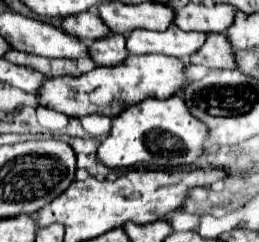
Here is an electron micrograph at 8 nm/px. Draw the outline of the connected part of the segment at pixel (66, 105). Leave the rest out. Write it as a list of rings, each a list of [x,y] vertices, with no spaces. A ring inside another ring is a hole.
[[[148,54],[148,56],[128,56],[120,66],[100,66],[94,68],[82,76],[58,76],[58,78],[44,78],[36,100],[40,106],[44,108],[52,108],[56,112],[62,112],[70,118],[82,118],[88,114],[102,114],[102,116],[116,116],[118,112],[124,110],[124,106],[136,104],[144,98],[170,98],[174,92],[182,90],[182,86],[186,84],[184,72],[182,72],[184,64],[178,58],[172,56],[162,56],[162,54]]]

